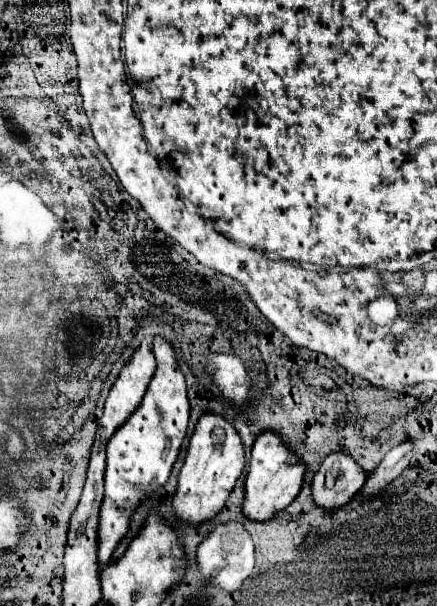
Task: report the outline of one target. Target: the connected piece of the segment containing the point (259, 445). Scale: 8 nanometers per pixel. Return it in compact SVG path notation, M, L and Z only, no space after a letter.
M262 433L254 443L250 469L244 483L244 503L242 503L244 517L254 523L262 523L270 521L270 517L284 511L298 495L304 481L304 471L306 471L304 463L282 445L278 435Z

